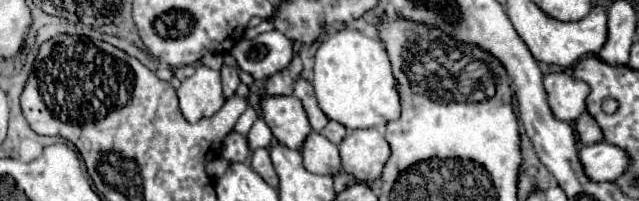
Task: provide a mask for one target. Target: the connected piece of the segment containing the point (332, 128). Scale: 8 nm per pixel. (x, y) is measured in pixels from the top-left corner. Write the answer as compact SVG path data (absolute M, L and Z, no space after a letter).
M330 120L328 124L326 124L326 128L320 132L322 136L326 136L330 142L334 142L334 144L340 144L342 140L344 140L344 136L346 136L346 128L340 124L340 122L334 122L334 120Z

